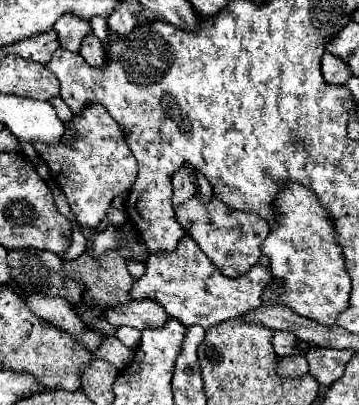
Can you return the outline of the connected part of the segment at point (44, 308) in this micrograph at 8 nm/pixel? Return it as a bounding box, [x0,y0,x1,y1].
[25,294,103,352]

